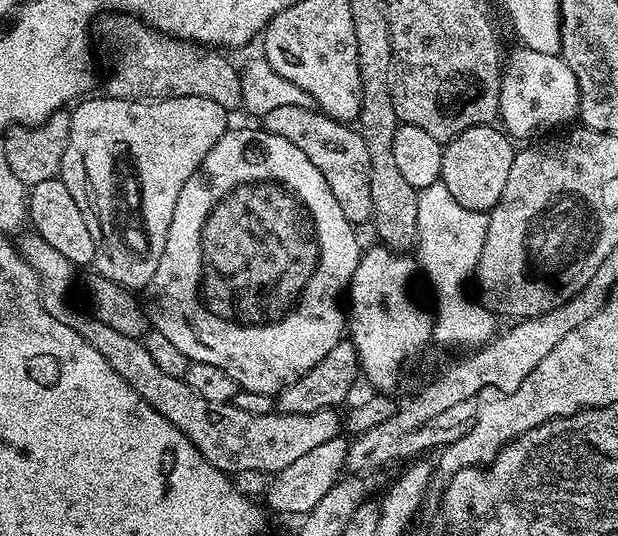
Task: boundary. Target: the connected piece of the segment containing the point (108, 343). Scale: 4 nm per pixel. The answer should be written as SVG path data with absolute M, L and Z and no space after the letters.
M25 231L20 234L19 252L23 260L37 272L41 290L41 306L59 323L67 323L74 329L123 379L140 397L163 419L167 419L183 436L192 443L217 469L224 473L236 475L243 471L263 471L276 475L283 467L291 467L295 459L307 455L307 451L319 447L319 443L327 443L327 439L338 436L343 429L343 417L337 414L336 408L320 409L310 413L283 413L274 411L267 415L247 415L247 411L239 411L231 403L211 403L211 399L203 399L187 387L187 383L179 377L172 377L159 371L155 363L151 363L151 355L147 355L147 347L136 337L119 335L119 331L107 327L107 323L97 320L92 315L80 313L69 302L69 292L73 289L73 273L75 266L60 251L55 251L51 243L47 243L35 232Z

